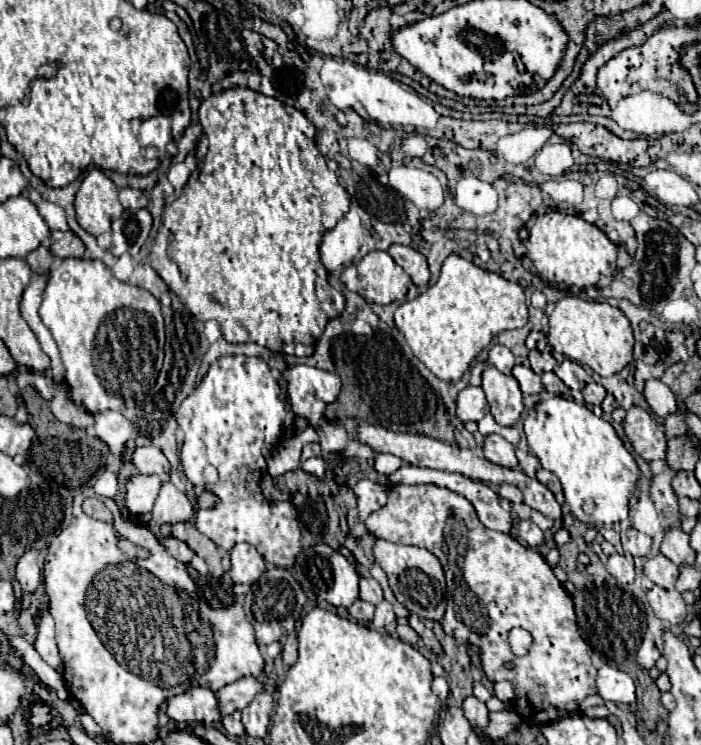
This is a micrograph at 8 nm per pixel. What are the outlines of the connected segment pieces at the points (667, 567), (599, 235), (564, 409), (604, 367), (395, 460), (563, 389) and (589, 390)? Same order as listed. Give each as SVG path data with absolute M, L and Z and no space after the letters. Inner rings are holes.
M659 553L659 555L655 555L655 557L651 557L651 559L645 561L643 573L655 585L659 585L663 589L673 589L677 577L679 577L679 567L673 561L669 561L665 555Z
M559 211L545 213L535 219L529 229L529 237L523 241L527 247L527 257L533 261L539 277L551 285L567 283L577 287L589 287L599 281L599 277L615 275L617 245L595 225L583 221L577 215L565 215Z
M551 397L549 401L541 401L529 411L523 419L525 435L529 451L539 459L541 467L555 473L563 485L565 503L571 507L571 515L585 523L587 527L609 525L627 519L629 513L629 495L639 477L639 467L633 455L625 449L623 441L617 437L615 429L595 413L591 413L585 405L577 405L563 397Z
M563 297L557 301L549 313L549 345L563 353L567 359L591 367L601 377L611 377L619 373L631 359L633 331L627 317L609 303L583 301L579 297Z
M377 453L373 457L373 469L377 473L383 473L383 475L391 475L395 469L399 469L403 465L403 461L395 455L387 455L387 453Z
M554 372L543 373L541 375L541 381L548 392L561 396L569 395L569 388L554 374Z
M591 382L582 390L582 394L586 404L600 405L607 392L602 385Z

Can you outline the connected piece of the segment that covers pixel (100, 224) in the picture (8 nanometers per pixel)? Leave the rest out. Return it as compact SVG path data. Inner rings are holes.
M91 169L75 195L77 223L93 237L111 231L111 221L123 211L117 195L115 183L101 169Z

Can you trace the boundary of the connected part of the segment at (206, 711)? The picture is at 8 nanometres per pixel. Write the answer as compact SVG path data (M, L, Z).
M193 687L167 701L167 715L175 721L211 725L221 719L217 695L205 687Z

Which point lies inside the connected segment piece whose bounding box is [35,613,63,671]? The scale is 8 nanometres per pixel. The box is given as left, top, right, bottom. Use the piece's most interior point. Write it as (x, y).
(46, 647)

